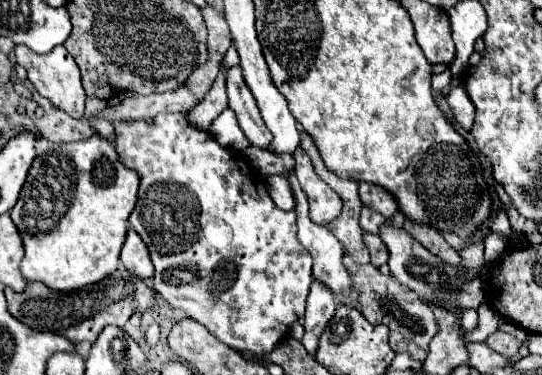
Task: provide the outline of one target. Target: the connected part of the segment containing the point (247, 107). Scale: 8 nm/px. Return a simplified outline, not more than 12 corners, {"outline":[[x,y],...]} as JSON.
{"outline":[[228,69],[228,107],[252,145],[266,149],[272,133],[244,83]]}

